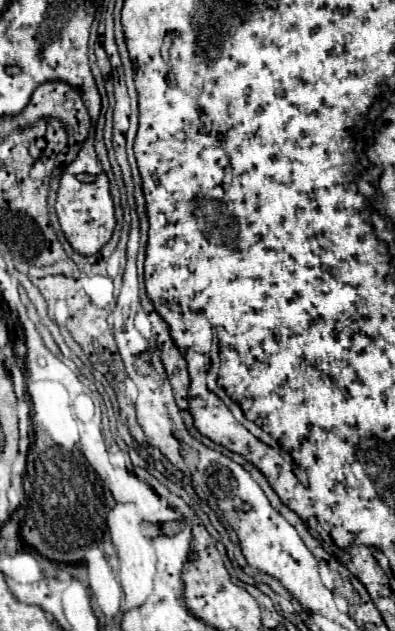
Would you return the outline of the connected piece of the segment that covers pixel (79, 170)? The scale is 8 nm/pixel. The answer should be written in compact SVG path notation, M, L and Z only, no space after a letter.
M91 129L88 138L74 161L62 171L58 197L56 197L56 217L62 233L66 235L72 249L80 255L98 253L114 231L114 205L108 189L108 177L104 175L94 148L95 130Z

